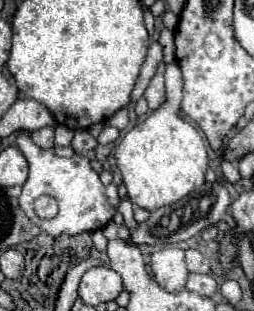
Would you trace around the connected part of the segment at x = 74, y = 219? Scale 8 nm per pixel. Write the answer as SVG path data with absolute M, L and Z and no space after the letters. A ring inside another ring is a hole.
M20 132L18 134L16 146L22 150L22 154L26 156L26 160L30 164L30 174L28 174L26 184L22 186L22 194L18 198L18 204L26 212L26 216L30 218L32 224L40 226L50 236L60 236L60 234L76 236L76 234L82 234L82 232L100 230L100 228L104 228L114 218L116 208L108 202L106 188L100 182L98 174L92 170L90 160L86 156L74 154L72 158L60 158L52 150L38 148L32 142L32 138L28 136L28 132ZM42 194L48 194L48 196L56 198L56 202L60 206L58 216L54 216L52 220L42 220L34 212L32 204Z

